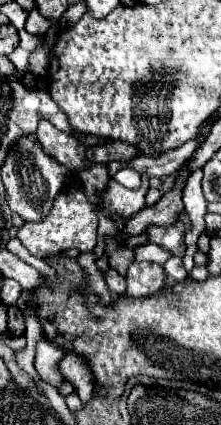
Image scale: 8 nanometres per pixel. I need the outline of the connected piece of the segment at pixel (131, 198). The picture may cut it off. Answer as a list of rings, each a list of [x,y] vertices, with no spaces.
[[[142,174],[142,186],[138,190],[128,190],[116,180],[110,180],[106,190],[102,192],[102,212],[106,218],[124,218],[130,220],[146,206],[146,192],[148,192],[148,174]]]

